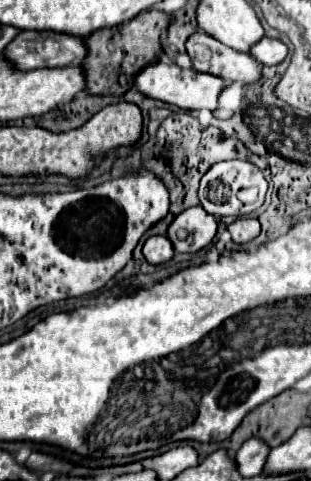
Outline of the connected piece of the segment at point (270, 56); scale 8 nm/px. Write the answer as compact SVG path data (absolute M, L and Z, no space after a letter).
M263 37L259 43L255 43L249 51L249 55L253 59L257 59L261 65L277 65L285 59L287 55L287 47L277 41L277 39L269 39L269 37Z

